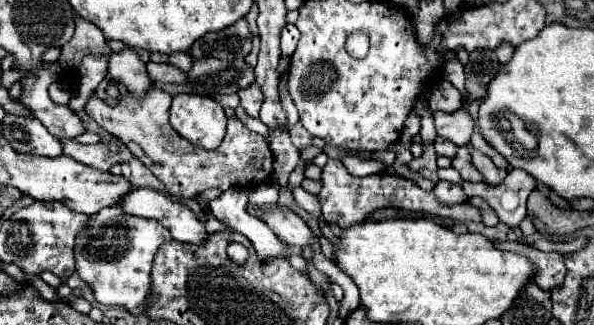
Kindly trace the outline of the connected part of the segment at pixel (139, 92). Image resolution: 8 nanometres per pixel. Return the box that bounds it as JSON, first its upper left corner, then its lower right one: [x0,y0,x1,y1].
[105,50,153,100]

